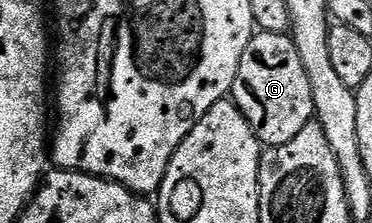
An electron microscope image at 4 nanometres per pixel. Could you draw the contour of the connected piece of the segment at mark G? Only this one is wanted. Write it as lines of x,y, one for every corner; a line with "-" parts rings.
254,31
243,58
239,58
239,74
235,74
231,99
262,145
271,148
291,142
314,119
311,82
307,82
292,35

